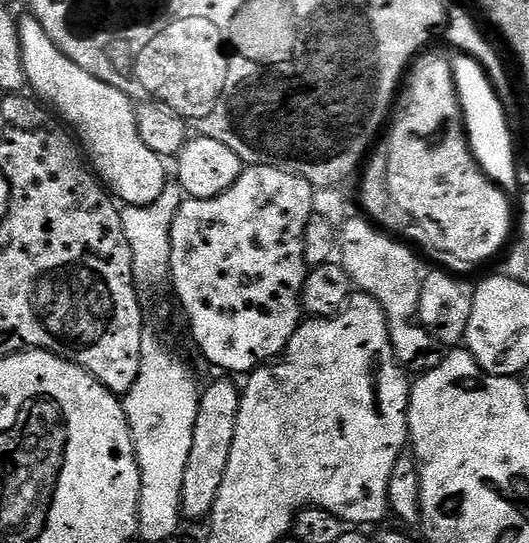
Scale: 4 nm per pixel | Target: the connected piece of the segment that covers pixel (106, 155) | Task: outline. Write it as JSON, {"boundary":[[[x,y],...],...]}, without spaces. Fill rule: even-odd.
{"boundary":[[[22,18],[17,32],[25,78],[28,86],[33,86],[32,94],[48,104],[72,128],[97,178],[122,204],[142,207],[155,201],[167,186],[166,160],[143,145],[143,137],[139,137],[137,128],[134,100],[79,69],[71,57],[61,52],[59,44],[47,37],[47,29],[43,29],[37,19]]]}

